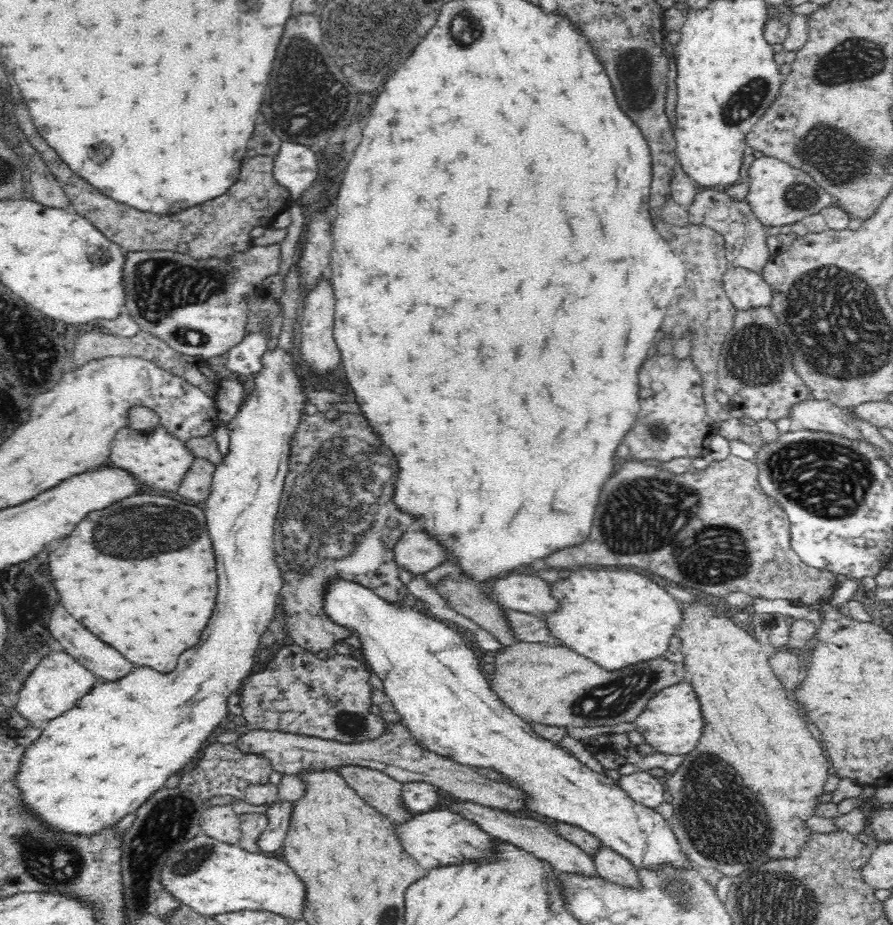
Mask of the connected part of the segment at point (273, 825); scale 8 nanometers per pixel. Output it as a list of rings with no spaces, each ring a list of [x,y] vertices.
[[[290,798],[265,802],[267,825],[257,843],[262,852],[275,852],[284,844],[296,801],[297,798]]]

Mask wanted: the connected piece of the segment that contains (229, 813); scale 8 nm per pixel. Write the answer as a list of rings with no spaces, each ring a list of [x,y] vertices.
[[[206,805],[199,818],[199,825],[210,838],[231,845],[241,838],[241,820],[232,805]]]

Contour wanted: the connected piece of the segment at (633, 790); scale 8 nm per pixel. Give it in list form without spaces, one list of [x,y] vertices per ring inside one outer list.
[[[637,770],[636,773],[622,775],[617,782],[632,800],[639,802],[648,808],[655,809],[659,805],[665,804],[664,799],[662,799],[662,796],[664,796],[664,786],[660,783],[658,777],[648,774],[647,771]]]

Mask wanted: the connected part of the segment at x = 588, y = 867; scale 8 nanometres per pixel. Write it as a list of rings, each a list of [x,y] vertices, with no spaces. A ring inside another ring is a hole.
[[[448,800],[448,802],[444,802],[444,808],[461,816],[464,820],[475,824],[489,836],[508,841],[550,862],[550,864],[554,865],[558,873],[575,874],[584,878],[599,878],[602,880],[602,876],[600,876],[594,864],[593,857],[587,855],[579,846],[572,844],[562,835],[557,834],[554,827],[544,822],[538,822],[530,817],[519,818],[507,812],[469,800],[466,800],[466,802],[456,802],[456,800],[452,802],[452,800]]]

